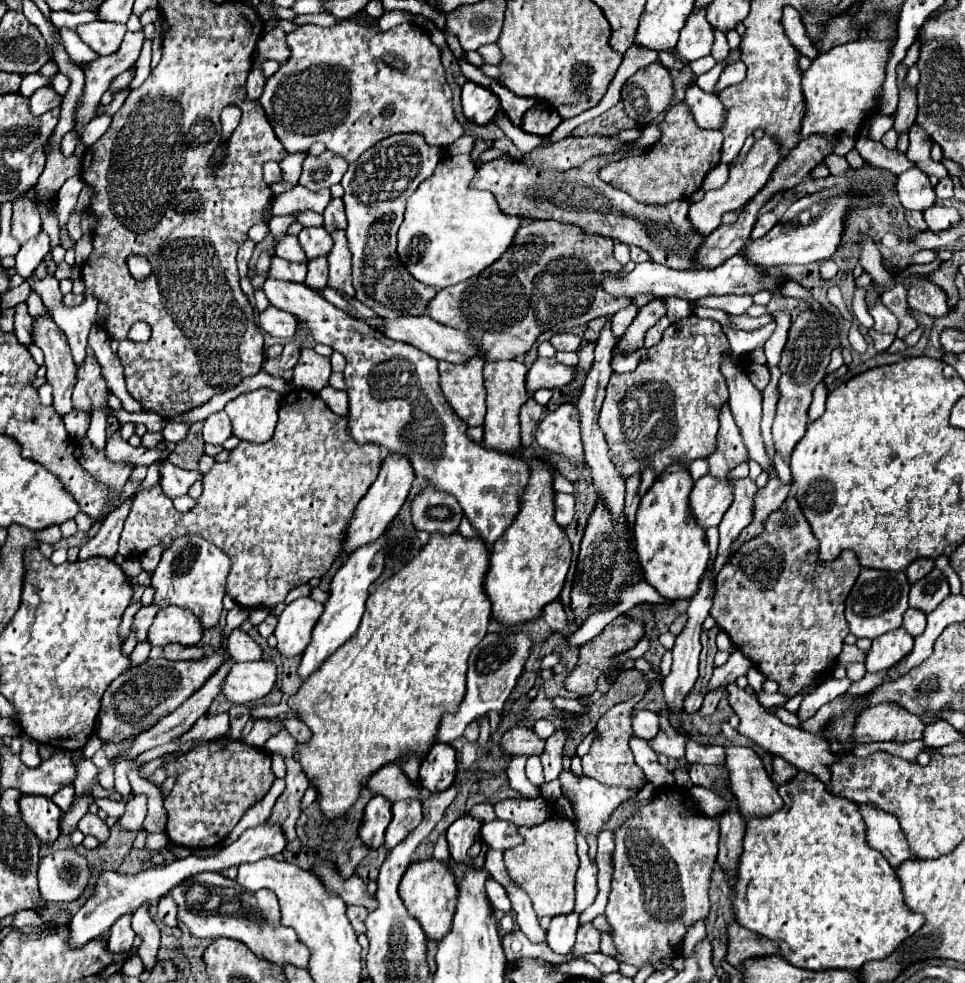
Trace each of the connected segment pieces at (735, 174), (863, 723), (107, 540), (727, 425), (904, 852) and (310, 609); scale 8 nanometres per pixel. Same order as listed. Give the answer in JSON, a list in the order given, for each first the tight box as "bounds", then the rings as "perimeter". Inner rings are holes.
[{"bounds":[689,136,779,236],"perimeter":[[[763,136],[763,140],[757,140],[751,148],[751,152],[745,156],[745,158],[737,158],[733,160],[731,164],[731,170],[729,170],[729,180],[725,186],[717,188],[717,190],[709,190],[705,192],[703,200],[699,202],[693,202],[691,208],[689,208],[689,222],[691,226],[695,228],[695,232],[701,232],[701,236],[709,236],[715,228],[719,228],[721,224],[721,216],[725,212],[733,212],[733,210],[739,210],[743,208],[767,182],[767,178],[771,176],[771,172],[775,170],[779,162],[779,148],[777,148],[777,142],[771,138],[771,136]]]},{"bounds":[853,704,925,744],"perimeter":[[[877,704],[863,710],[853,726],[853,744],[871,744],[871,742],[911,742],[921,740],[925,724],[919,716],[907,712],[899,704]]]},{"bounds":[79,496,135,560],"perimeter":[[[131,496],[127,502],[123,502],[111,516],[105,518],[105,522],[101,524],[101,530],[97,532],[97,536],[93,540],[89,540],[81,552],[79,552],[79,560],[87,560],[93,556],[105,556],[105,558],[113,558],[117,554],[117,542],[119,542],[119,534],[123,530],[123,522],[127,518],[127,512],[131,510],[131,500],[135,496]]]},{"bounds":[707,404,749,478],"perimeter":[[[729,404],[721,406],[719,412],[719,434],[717,434],[717,446],[711,456],[707,456],[709,474],[711,478],[727,478],[727,472],[735,468],[737,464],[749,460],[743,438],[739,434],[739,428],[733,422]]]},{"bounds":[857,804,913,868],"perimeter":[[[857,804],[857,808],[867,826],[869,846],[879,850],[893,868],[897,868],[903,860],[913,858],[899,820],[895,820],[895,816],[883,812],[881,808],[875,808],[875,804]]]},{"bounds":[275,598,323,656],"perimeter":[[[297,598],[279,614],[275,628],[277,650],[281,656],[301,656],[311,640],[311,630],[323,612],[323,604],[307,598]]]}]

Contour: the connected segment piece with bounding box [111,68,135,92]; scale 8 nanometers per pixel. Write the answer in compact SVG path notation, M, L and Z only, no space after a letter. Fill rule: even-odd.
M129 68L127 72L123 72L123 74L119 74L113 82L111 82L111 90L113 92L117 92L117 90L121 90L123 86L127 86L127 84L131 84L131 80L133 80L133 68Z

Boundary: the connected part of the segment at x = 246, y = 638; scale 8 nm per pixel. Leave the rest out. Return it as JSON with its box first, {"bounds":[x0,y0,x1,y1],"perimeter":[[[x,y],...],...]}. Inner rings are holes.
{"bounds":[227,628,263,662],"perimeter":[[[239,628],[229,634],[227,652],[231,654],[231,658],[235,662],[251,662],[251,660],[261,660],[263,658],[261,646],[249,634],[241,632]]]}

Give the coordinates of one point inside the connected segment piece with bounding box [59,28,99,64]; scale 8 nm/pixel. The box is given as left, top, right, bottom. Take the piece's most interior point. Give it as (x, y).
(70, 40)

